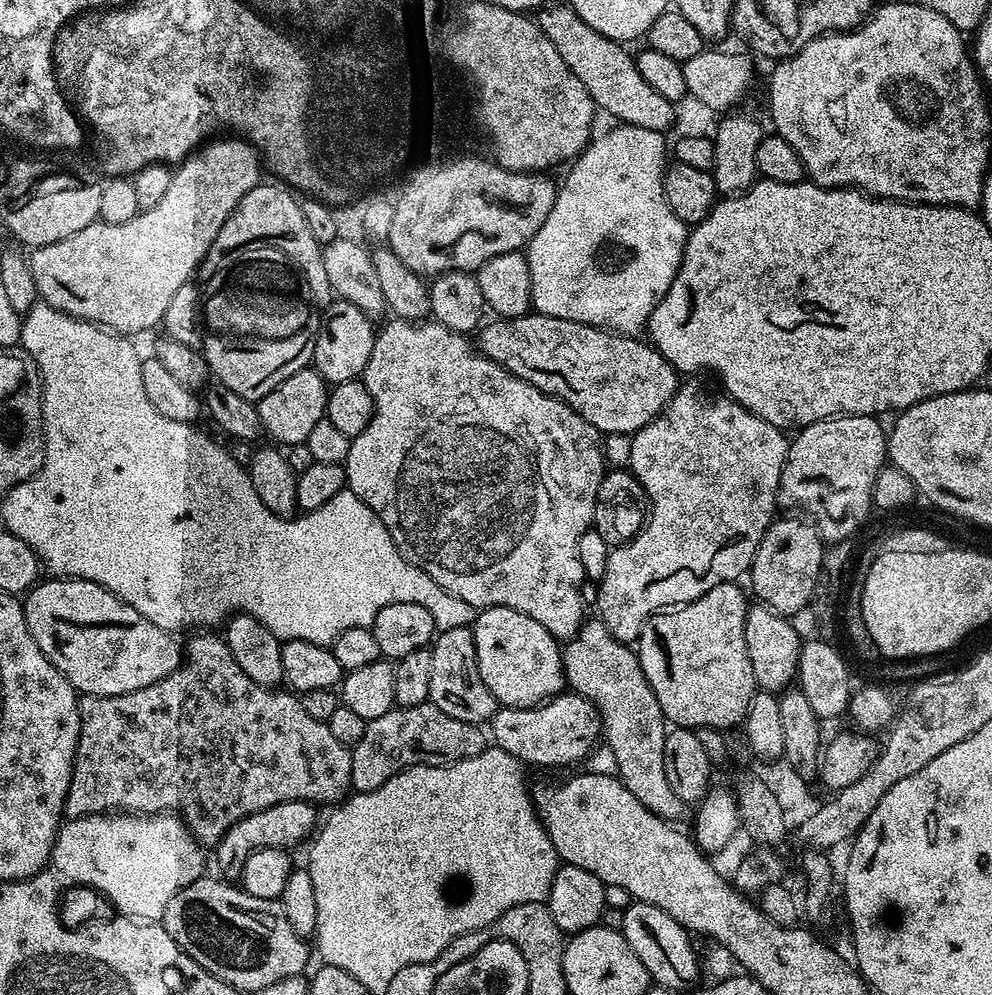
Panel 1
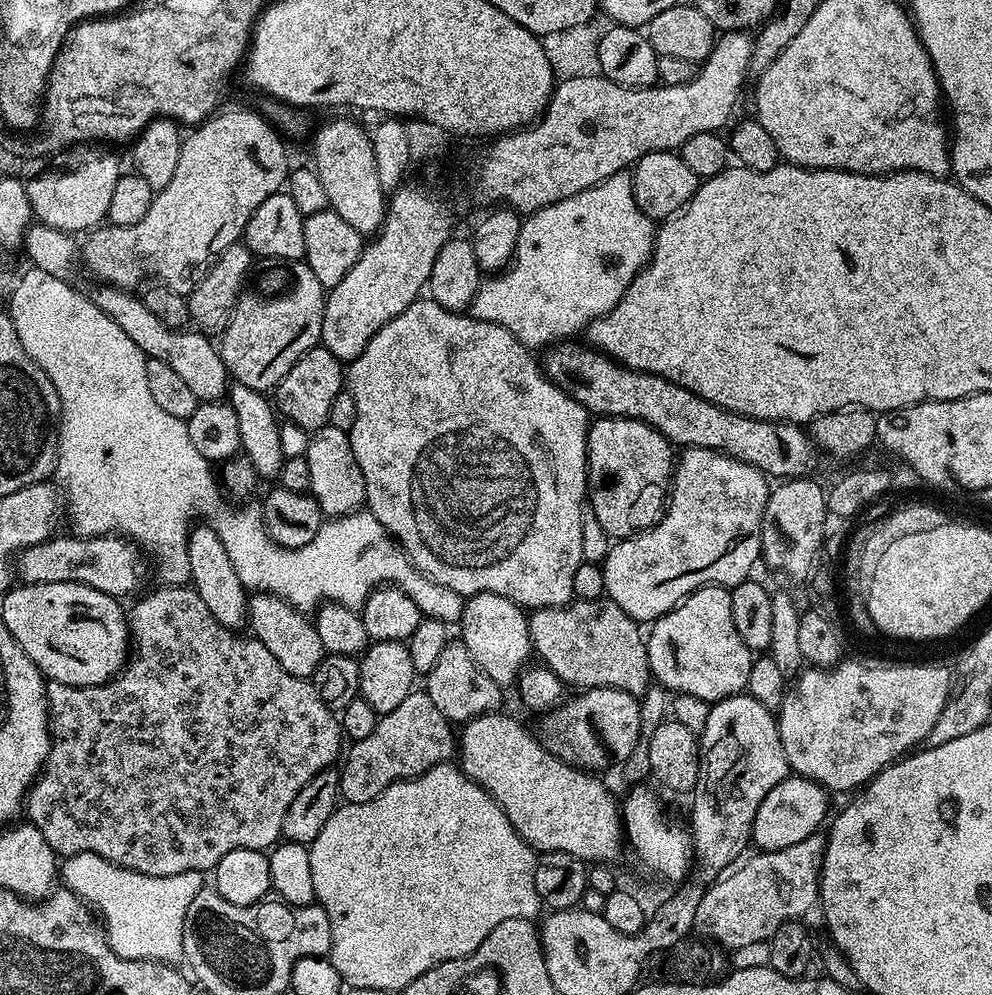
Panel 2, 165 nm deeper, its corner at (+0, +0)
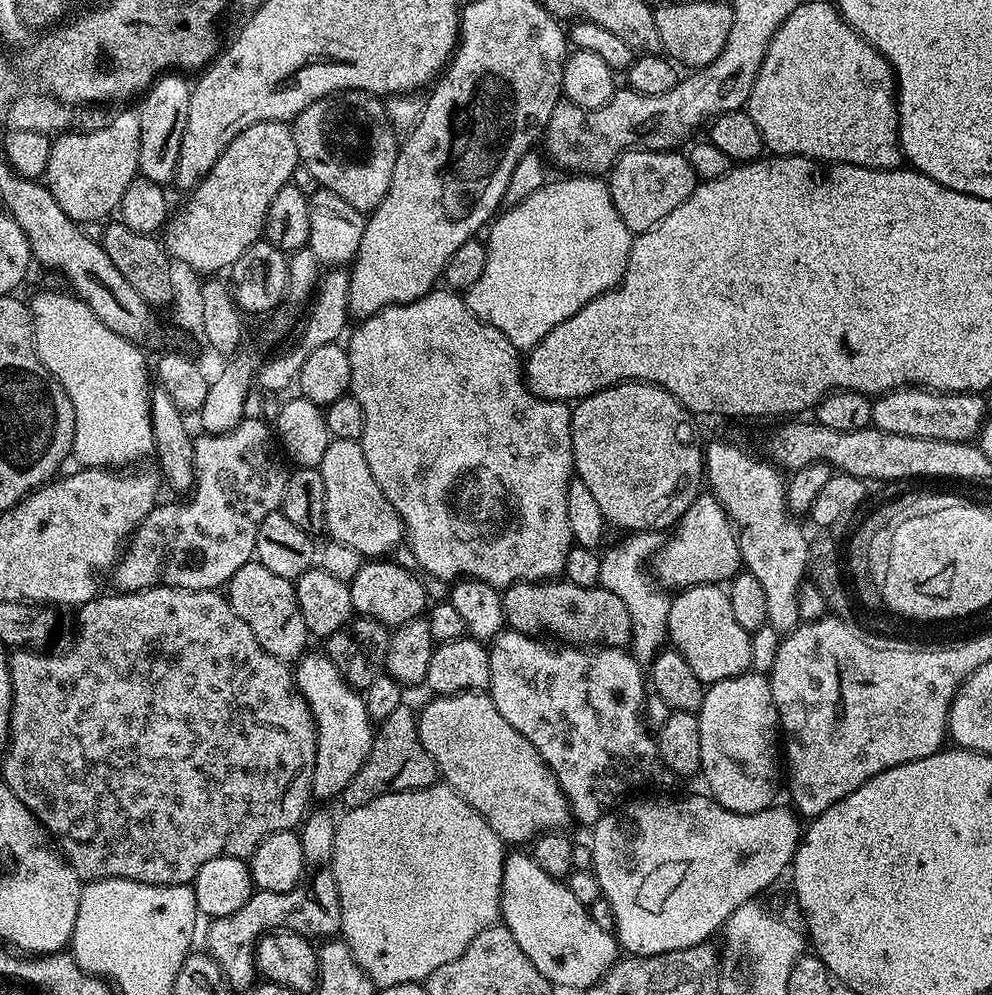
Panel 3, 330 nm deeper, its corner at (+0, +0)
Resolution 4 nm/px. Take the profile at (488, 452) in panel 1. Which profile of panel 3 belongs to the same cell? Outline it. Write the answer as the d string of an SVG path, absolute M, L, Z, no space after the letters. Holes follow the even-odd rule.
M433 290L428 292L422 298L418 298L409 304L395 304L389 308L384 308L378 314L373 316L365 316L359 321L360 324L356 329L351 329L350 335L346 340L348 349L348 357L350 358L350 370L352 371L352 386L350 394L362 406L362 414L366 414L366 427L362 430L362 438L359 440L362 446L362 454L366 454L366 462L370 466L370 474L374 474L374 482L378 482L378 486L382 486L382 494L386 494L386 498L394 506L394 510L398 510L398 514L404 523L404 531L406 533L406 546L414 554L414 558L418 558L420 568L428 571L429 577L437 580L447 580L455 582L461 578L471 578L480 580L483 584L488 584L497 590L509 588L511 584L517 584L523 580L533 582L543 582L559 577L563 573L566 566L566 554L574 547L574 541L570 534L570 518L566 516L566 500L568 498L568 486L574 476L574 465L572 462L572 408L562 400L547 400L541 396L536 396L526 383L526 368L522 363L521 353L515 346L506 339L503 334L489 324L487 320L479 320L476 315L468 309L468 301L463 295L457 294L452 290Z

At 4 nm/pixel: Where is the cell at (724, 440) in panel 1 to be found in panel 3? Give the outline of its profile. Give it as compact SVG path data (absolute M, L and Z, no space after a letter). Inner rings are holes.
M697 496L672 534L669 540L667 538L661 543L659 552L654 556L654 575L665 589L683 590L693 588L695 584L720 584L731 581L741 571L738 530L717 496Z

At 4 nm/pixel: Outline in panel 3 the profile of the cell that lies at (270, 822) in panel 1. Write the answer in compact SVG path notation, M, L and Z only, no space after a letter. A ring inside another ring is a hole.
M309 651L300 657L294 668L296 687L306 698L316 723L316 765L312 779L312 796L320 800L343 797L346 786L362 770L366 754L370 754L374 721L368 717L363 695L344 680L323 651Z

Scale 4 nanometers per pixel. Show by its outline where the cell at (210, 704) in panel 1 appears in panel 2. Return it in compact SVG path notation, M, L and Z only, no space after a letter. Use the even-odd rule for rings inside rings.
M160 586L157 592L144 597L133 608L130 608L128 627L130 629L130 640L134 647L131 649L128 663L120 669L117 676L113 676L112 679L98 686L66 686L57 680L51 681L47 685L48 722L52 730L52 745L48 751L48 760L44 764L43 772L37 776L36 783L28 789L26 797L27 819L39 830L42 838L46 838L46 842L50 842L50 846L56 852L57 857L67 858L89 852L90 854L98 854L103 860L109 860L111 864L116 864L119 868L129 868L138 874L150 874L151 876L169 876L170 874L186 874L187 872L207 873L209 870L215 869L216 864L222 862L222 858L226 858L226 854L230 854L230 850L271 849L281 839L286 810L290 810L290 802L294 802L294 798L298 798L302 786L306 786L306 782L310 782L310 778L314 778L319 772L329 771L341 759L342 729L337 713L328 708L326 702L322 702L322 698L318 698L318 690L313 686L311 679L286 674L286 670L282 670L280 663L274 659L274 654L270 654L270 650L266 650L266 646L262 646L262 642L258 642L248 634L240 636L244 634L222 626L222 622L218 622L218 618L214 618L214 614L210 614L206 602L202 602L202 598L198 598L195 588L191 586Z

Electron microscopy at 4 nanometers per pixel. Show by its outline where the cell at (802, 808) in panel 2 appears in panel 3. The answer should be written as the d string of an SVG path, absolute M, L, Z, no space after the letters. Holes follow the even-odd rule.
M703 795L680 796L677 800L632 798L607 812L591 829L592 871L598 878L601 897L608 899L611 919L616 919L614 935L619 947L625 948L628 956L666 954L711 941L738 906L757 899L763 888L789 871L796 857L802 820L791 807L731 812L711 795Z

